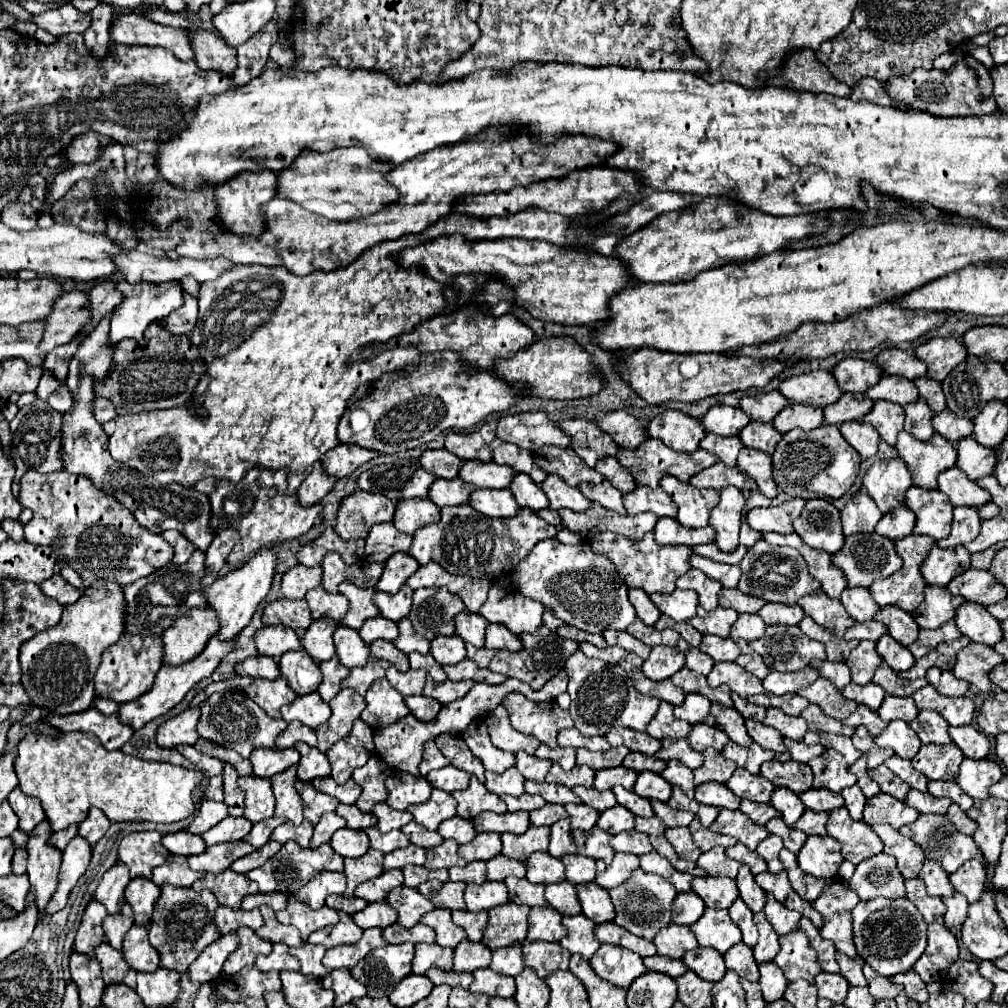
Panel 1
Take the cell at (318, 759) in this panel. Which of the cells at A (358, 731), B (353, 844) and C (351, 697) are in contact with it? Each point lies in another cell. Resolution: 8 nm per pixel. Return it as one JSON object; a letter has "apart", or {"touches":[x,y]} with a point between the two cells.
{"A":{"touches":[329,763]},"B":"apart","C":{"touches":[319,750]}}

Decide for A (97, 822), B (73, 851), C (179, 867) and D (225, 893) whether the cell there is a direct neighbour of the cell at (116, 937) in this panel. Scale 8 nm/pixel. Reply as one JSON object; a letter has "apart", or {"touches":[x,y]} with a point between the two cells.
{"A":"apart","B":"apart","C":"apart","D":"apart"}

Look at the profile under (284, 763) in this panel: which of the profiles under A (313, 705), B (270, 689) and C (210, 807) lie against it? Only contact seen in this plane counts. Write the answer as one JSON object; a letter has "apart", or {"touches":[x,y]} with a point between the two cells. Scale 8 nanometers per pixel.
{"A":"apart","B":"apart","C":"apart"}

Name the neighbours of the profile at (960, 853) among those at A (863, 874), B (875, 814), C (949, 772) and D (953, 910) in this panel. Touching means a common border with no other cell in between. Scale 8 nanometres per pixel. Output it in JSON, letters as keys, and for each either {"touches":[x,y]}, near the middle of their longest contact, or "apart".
{"A":"apart","B":{"touches":[911,822]},"C":"apart","D":"apart"}

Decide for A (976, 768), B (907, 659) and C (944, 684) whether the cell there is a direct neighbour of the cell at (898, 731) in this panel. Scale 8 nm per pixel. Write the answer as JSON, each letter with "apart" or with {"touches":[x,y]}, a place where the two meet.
{"A":"apart","B":"apart","C":"apart"}

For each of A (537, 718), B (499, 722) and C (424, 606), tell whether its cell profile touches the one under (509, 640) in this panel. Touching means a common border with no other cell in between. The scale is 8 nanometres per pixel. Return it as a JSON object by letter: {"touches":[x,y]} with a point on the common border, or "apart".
{"A":"apart","B":"apart","C":"apart"}

